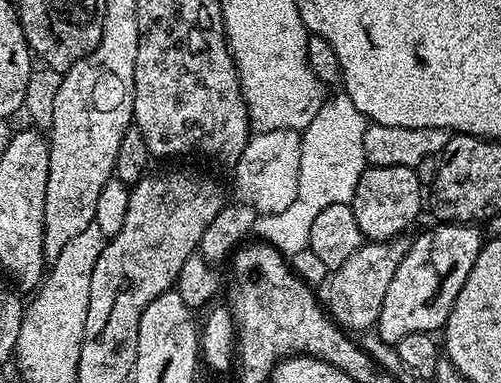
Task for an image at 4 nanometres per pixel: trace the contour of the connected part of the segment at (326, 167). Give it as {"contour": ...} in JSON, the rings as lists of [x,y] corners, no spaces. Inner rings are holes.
{"contour":[[[343,92],[325,97],[314,120],[300,134],[300,163],[298,164],[298,196],[277,214],[262,214],[252,225],[252,234],[261,243],[273,246],[285,256],[308,249],[310,227],[322,208],[330,204],[349,204],[358,188],[358,180],[366,169],[362,136],[370,119]]]}

